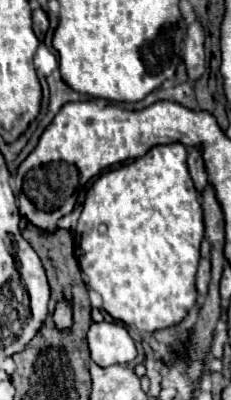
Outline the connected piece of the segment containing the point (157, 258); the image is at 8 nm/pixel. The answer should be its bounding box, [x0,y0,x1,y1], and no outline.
[77,144,203,332]

